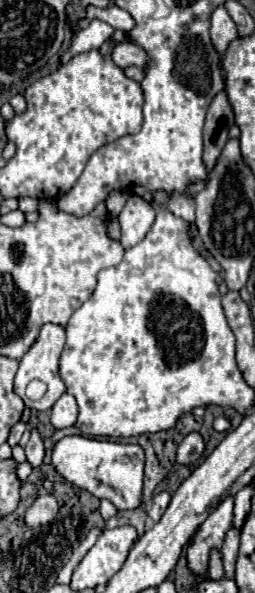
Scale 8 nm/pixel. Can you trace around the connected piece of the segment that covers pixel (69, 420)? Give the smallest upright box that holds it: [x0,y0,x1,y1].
[50,393,78,429]

